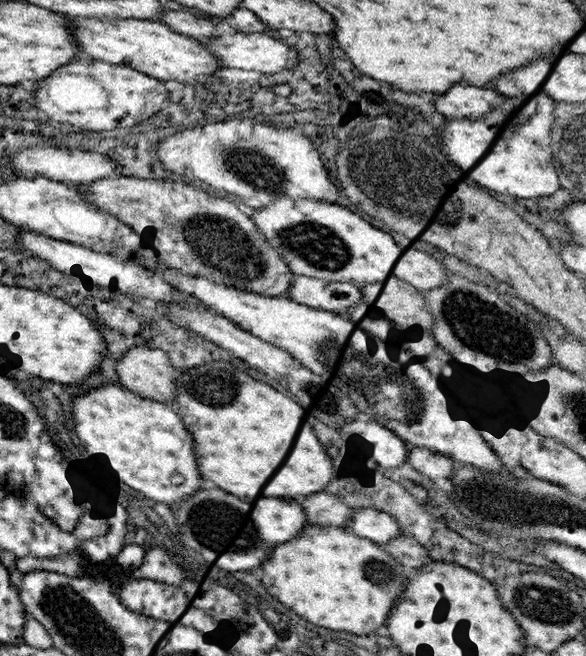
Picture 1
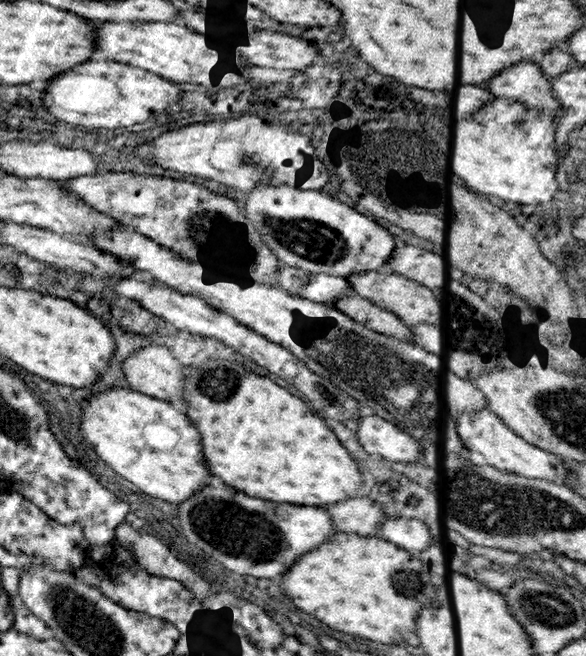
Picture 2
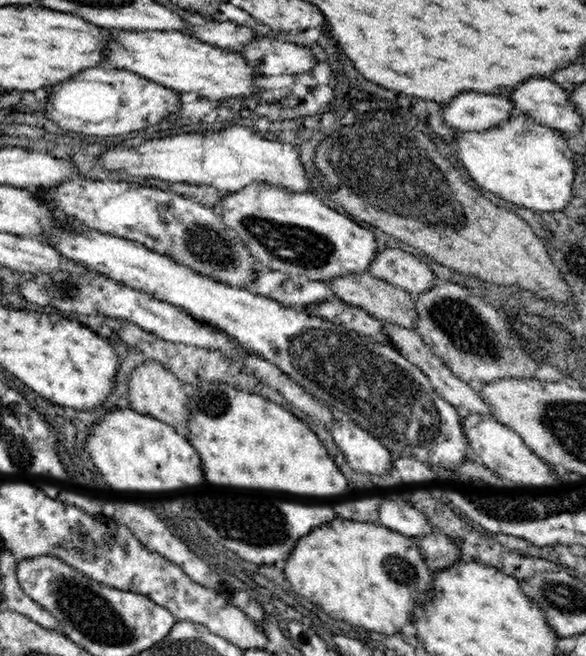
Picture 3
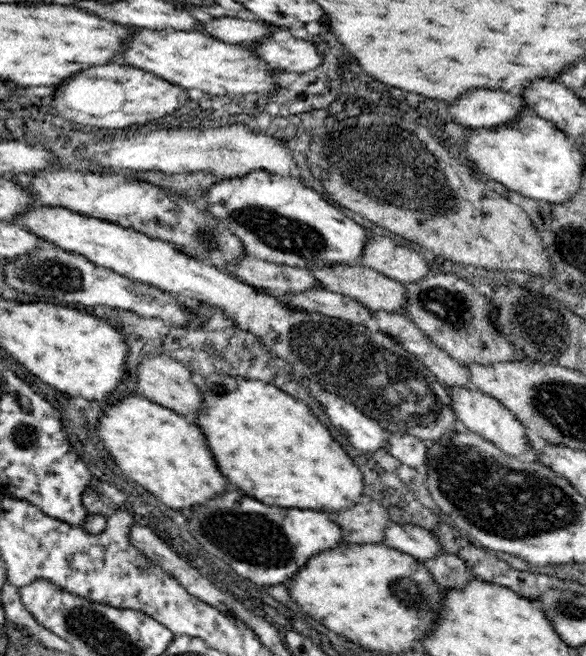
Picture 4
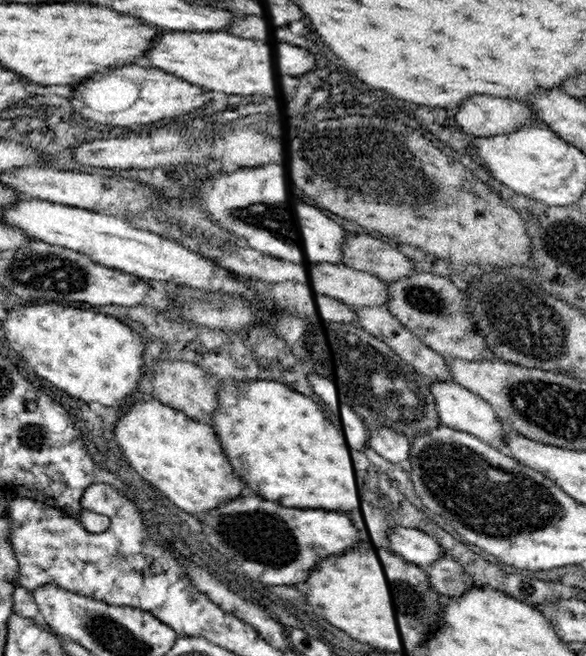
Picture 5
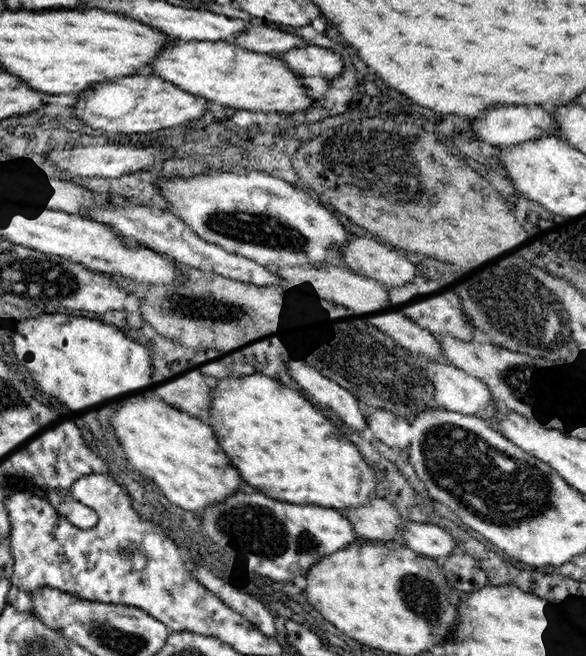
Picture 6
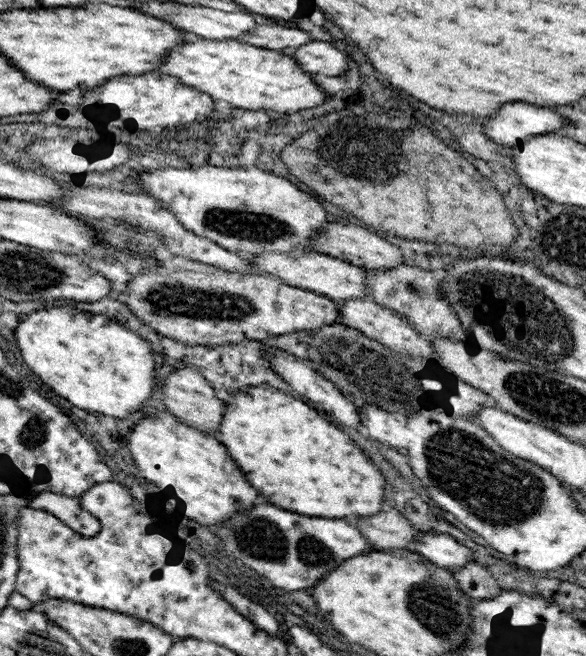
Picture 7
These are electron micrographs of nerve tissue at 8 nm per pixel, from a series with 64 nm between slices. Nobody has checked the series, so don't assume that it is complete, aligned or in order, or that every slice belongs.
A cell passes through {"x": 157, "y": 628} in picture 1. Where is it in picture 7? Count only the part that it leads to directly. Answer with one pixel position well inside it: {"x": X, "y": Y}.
{"x": 129, "y": 647}

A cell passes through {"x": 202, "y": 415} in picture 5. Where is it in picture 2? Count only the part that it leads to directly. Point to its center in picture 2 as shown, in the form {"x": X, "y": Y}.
{"x": 153, "y": 371}

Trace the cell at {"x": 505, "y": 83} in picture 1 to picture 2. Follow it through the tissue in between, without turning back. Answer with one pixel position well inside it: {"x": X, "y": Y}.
{"x": 524, "y": 82}

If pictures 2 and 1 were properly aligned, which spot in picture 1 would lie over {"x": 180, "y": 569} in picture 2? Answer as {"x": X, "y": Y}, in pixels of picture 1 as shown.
{"x": 183, "y": 574}

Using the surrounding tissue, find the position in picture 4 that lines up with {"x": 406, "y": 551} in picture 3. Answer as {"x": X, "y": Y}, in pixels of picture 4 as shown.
{"x": 405, "y": 569}

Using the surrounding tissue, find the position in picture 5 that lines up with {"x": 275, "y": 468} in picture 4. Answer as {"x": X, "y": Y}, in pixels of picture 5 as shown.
{"x": 281, "y": 467}

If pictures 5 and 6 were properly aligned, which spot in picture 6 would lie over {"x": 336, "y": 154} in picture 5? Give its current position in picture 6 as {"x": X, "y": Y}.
{"x": 354, "y": 158}

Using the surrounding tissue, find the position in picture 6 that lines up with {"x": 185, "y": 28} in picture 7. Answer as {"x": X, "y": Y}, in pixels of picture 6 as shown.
{"x": 187, "y": 33}

